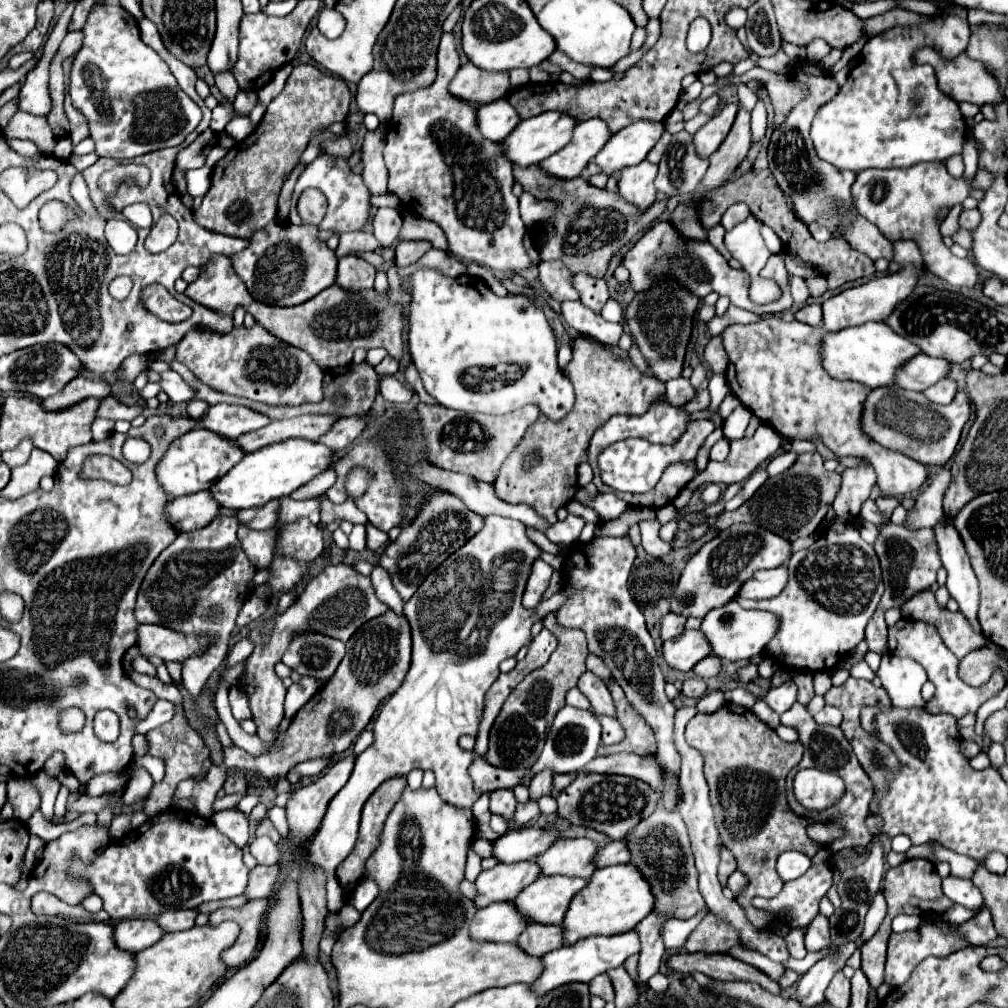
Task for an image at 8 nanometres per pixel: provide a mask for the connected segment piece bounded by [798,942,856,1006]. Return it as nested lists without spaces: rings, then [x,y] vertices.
[[[840,944],[832,948],[832,954],[818,960],[798,982],[798,1002],[804,1006],[816,1006],[824,1002],[824,992],[836,972],[840,972],[846,960],[852,956],[856,944]]]

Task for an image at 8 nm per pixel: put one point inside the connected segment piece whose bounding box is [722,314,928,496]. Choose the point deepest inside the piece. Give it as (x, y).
(775, 370)

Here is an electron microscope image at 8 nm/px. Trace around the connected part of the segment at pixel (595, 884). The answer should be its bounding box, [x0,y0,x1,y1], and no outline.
[562,864,656,944]

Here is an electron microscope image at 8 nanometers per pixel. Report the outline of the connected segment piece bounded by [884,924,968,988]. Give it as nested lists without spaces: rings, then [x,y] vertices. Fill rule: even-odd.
[[[924,924],[916,930],[910,930],[910,932],[902,932],[902,934],[892,934],[890,936],[890,942],[888,942],[888,958],[886,958],[886,970],[884,970],[884,984],[890,984],[892,988],[896,986],[902,986],[908,976],[912,974],[912,970],[928,956],[948,956],[960,948],[966,948],[968,944],[954,936],[954,934],[946,934],[934,926],[934,924]]]

